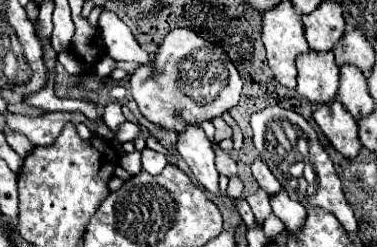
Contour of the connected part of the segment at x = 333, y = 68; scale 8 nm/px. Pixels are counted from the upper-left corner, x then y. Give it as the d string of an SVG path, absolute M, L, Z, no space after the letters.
M308 51L296 57L298 67L298 93L312 101L324 103L332 101L338 91L340 69L334 61L332 51Z

